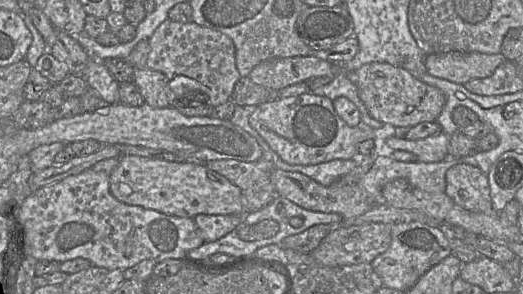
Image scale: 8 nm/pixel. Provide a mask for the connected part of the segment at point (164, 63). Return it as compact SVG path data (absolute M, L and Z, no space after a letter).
M166 19L148 39L150 52L147 68L163 73L175 97L190 91L201 91L216 107L230 99L240 74L235 62L235 46L225 34L197 23L181 23Z

